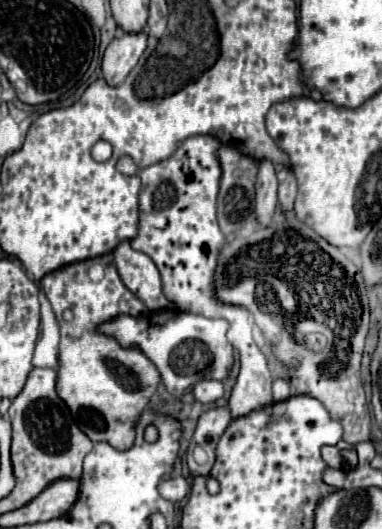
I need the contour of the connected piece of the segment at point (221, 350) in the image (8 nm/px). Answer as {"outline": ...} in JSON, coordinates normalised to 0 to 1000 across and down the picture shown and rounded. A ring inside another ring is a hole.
{"outline":[[[466,582],[440,586],[398,586],[366,597],[314,594],[272,612],[257,616],[257,628],[272,628],[309,643],[319,658],[361,658],[382,669],[424,707],[435,737],[471,752],[487,745],[508,726],[534,718],[539,711],[560,718],[586,718],[607,692],[607,650],[592,643],[597,609],[581,601],[534,601],[518,594],[471,590]],[[492,647],[492,665],[482,662]]]}

